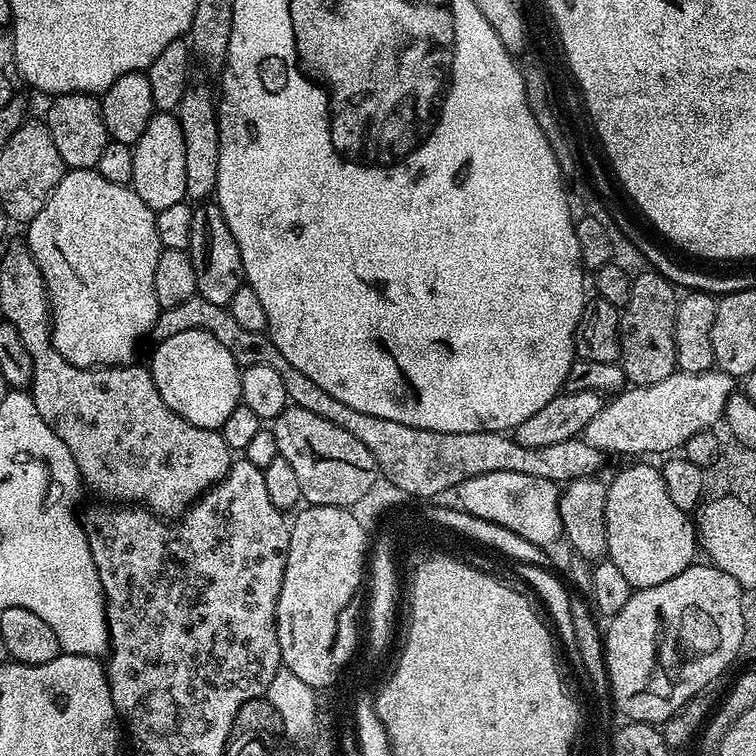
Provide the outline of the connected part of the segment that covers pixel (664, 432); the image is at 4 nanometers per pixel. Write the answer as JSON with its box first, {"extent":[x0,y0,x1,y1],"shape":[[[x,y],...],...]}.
{"extent":[582,370,734,458],"shape":[[[677,370],[670,378],[662,378],[662,382],[637,384],[613,395],[590,426],[586,426],[582,439],[600,452],[632,456],[628,458],[644,458],[647,452],[675,453],[694,434],[707,432],[716,426],[712,424],[721,423],[724,408],[734,391],[732,384],[733,377],[719,370],[698,374]]]}

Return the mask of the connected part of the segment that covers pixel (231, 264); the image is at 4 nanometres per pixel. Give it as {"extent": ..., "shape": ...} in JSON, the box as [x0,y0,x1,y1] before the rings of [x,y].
{"extent":[186,202,245,305],"shape":[[[200,202],[193,207],[190,242],[186,251],[194,262],[196,295],[206,298],[206,302],[228,305],[238,286],[245,283],[245,278],[242,254],[238,254],[238,242],[234,242],[234,234],[230,234],[230,226],[226,226],[226,218],[222,218],[219,204]]]}

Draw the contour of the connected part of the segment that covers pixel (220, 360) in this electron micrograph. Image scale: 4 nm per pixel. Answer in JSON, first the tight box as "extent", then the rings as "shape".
{"extent":[150,330,242,430],"shape":[[[182,330],[182,334],[170,334],[170,338],[159,341],[155,347],[150,371],[162,402],[199,428],[218,430],[223,426],[226,417],[240,405],[242,368],[234,354],[206,330]]]}

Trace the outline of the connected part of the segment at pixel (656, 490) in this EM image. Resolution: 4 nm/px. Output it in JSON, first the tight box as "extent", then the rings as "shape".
{"extent":[606,462,698,589],"shape":[[[632,462],[629,468],[624,468],[612,481],[607,481],[606,494],[606,538],[608,539],[607,559],[622,570],[626,582],[632,589],[658,586],[662,582],[670,582],[677,574],[682,574],[697,559],[698,528],[689,513],[678,510],[670,494],[666,494],[666,482],[662,478],[657,465],[644,464],[648,462]]]}

